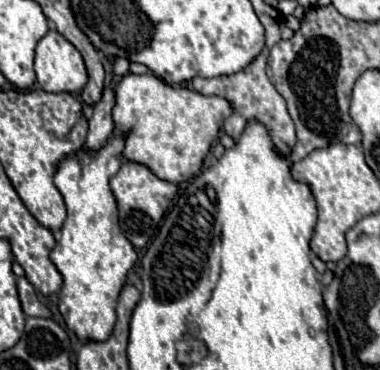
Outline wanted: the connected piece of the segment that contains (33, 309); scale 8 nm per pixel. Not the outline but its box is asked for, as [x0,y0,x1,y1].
[17,277,51,317]

